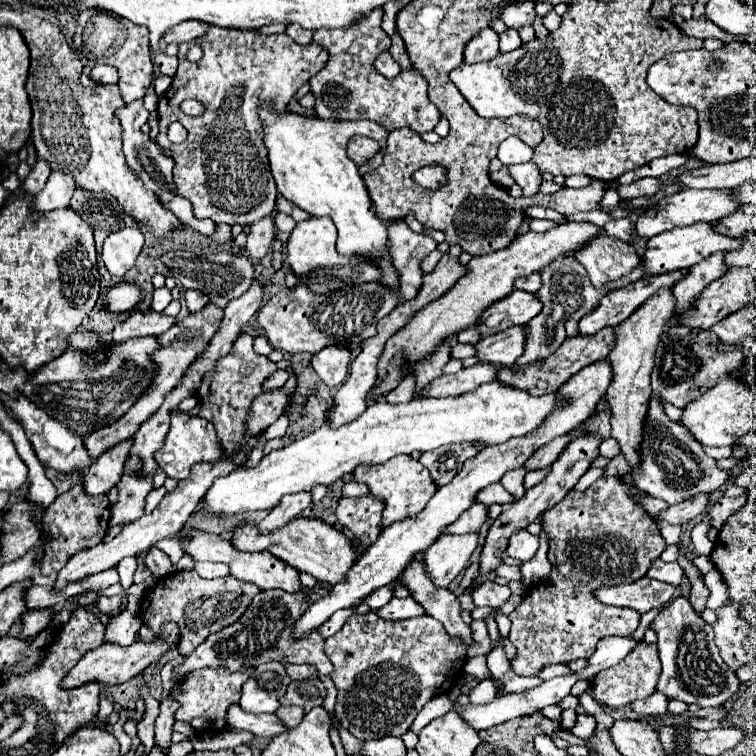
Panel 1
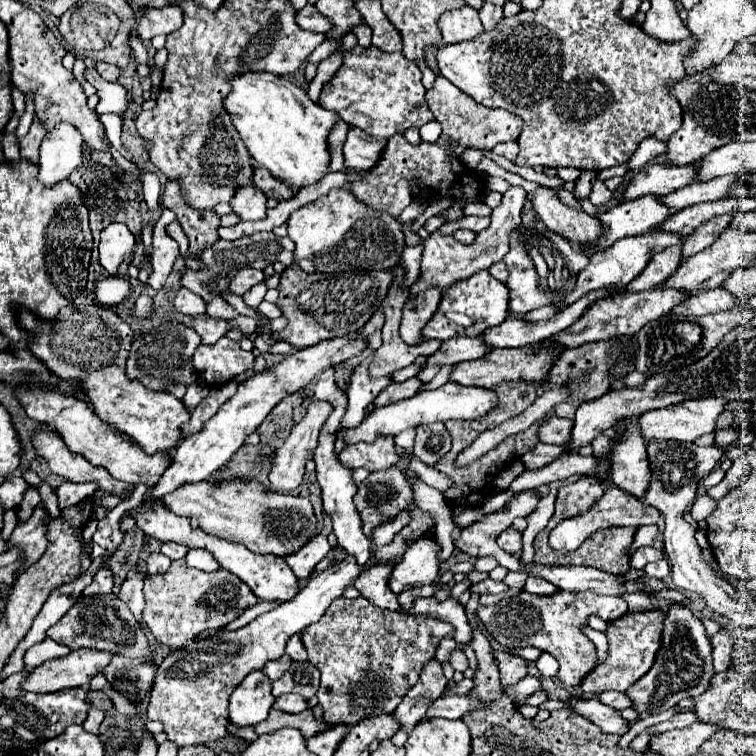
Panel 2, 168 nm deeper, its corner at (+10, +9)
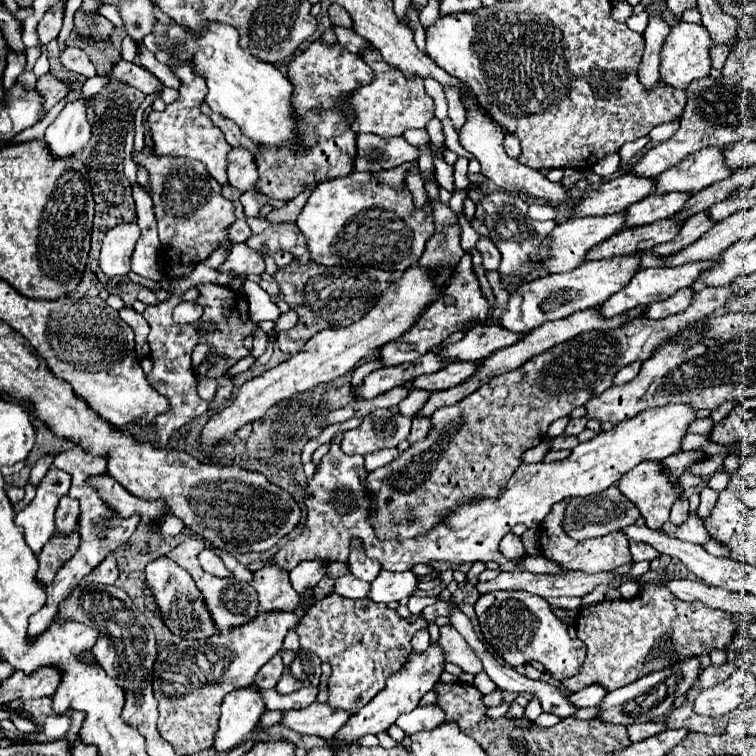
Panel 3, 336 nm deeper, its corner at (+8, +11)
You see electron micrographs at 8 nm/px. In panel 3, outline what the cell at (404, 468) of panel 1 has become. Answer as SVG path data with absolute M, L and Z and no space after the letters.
M392 410L370 412L362 424L344 432L340 442L344 454L368 454L382 448L394 448L410 432L410 418L394 414Z

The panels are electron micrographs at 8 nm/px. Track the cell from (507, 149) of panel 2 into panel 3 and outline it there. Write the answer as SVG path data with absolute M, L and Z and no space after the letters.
M506 134L506 138L504 138L504 150L506 150L508 156L518 158L520 156L520 140L516 136L512 136L512 134Z

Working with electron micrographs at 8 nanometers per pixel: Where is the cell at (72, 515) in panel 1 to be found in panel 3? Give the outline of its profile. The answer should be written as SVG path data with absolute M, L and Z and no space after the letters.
M76 532L72 536L52 536L52 540L48 540L48 544L42 548L38 562L40 562L40 570L38 570L38 580L48 586L52 584L56 572L74 556L76 548L78 548L80 536L76 536Z

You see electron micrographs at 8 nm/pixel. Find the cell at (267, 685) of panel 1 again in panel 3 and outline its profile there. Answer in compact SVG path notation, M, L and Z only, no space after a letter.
M250 686L240 688L240 692L230 692L222 700L222 714L212 748L216 752L226 752L242 744L260 722L264 710L266 708L260 700L260 694L254 692Z

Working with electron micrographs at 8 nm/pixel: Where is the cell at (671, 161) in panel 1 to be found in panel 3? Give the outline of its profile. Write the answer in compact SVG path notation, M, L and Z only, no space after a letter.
M676 118L674 122L666 122L666 124L660 124L660 126L656 126L656 128L650 132L650 140L652 140L654 144L668 140L668 138L670 138L670 136L676 132L678 124L680 124L680 118Z

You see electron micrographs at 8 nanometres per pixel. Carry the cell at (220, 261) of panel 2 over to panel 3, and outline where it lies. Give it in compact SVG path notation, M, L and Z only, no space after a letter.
M272 224L262 234L252 236L246 244L250 244L250 248L258 248L258 252L262 252L264 256L272 256L278 250L288 250L302 264L310 262L306 238L302 236L302 232L298 230L296 224Z

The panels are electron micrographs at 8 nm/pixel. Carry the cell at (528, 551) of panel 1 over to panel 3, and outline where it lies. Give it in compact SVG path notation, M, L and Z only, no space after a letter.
M506 534L502 538L500 552L502 552L502 556L506 560L512 560L512 562L518 562L518 560L522 560L526 556L526 550L524 550L524 546L520 542L520 536L516 536L516 534Z

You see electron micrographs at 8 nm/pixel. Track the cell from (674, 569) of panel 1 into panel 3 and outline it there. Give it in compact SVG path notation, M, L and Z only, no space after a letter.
M630 542L630 552L632 552L632 558L636 562L640 562L640 560L654 560L654 558L660 556L650 544L642 544L642 542Z

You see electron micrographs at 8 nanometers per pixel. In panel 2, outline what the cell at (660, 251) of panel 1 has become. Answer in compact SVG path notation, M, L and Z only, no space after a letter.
M652 230L650 234L642 234L642 236L630 236L630 238L622 238L620 242L612 244L610 248L606 250L600 250L598 254L592 254L590 258L590 264L588 268L584 268L580 274L578 274L578 280L576 280L576 288L564 296L562 302L556 304L558 310L562 310L564 306L568 306L570 302L576 302L578 298L582 298L584 294L592 292L592 290L600 290L600 288L612 288L612 286L618 286L618 288L624 288L628 282L632 282L644 268L646 264L650 262L650 258L670 246L678 246L678 244L684 244L686 236L678 234L678 232L666 232L666 230Z

